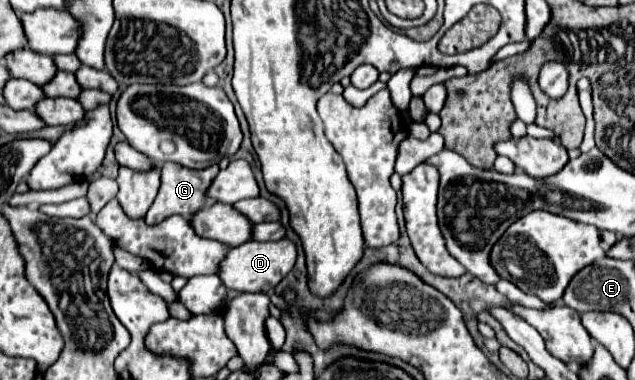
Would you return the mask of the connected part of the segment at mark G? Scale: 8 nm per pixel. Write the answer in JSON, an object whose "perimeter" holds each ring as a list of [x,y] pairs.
{"perimeter":[[[165,162],[163,168],[161,168],[161,188],[159,188],[159,194],[155,198],[155,202],[151,204],[145,220],[149,224],[157,224],[161,222],[163,218],[167,216],[173,216],[173,214],[179,214],[179,216],[193,216],[195,210],[203,208],[203,206],[211,206],[215,200],[207,198],[205,192],[211,184],[211,180],[217,176],[219,172],[219,166],[209,166],[205,170],[175,170],[175,162]]]}

